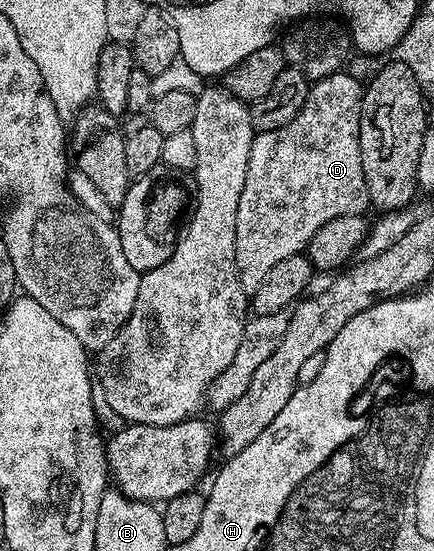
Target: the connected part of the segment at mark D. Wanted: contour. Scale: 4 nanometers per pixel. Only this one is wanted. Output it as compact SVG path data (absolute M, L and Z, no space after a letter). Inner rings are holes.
M346 70L338 71L324 79L317 79L311 83L311 91L307 94L305 105L289 125L272 131L261 131L256 134L253 145L249 149L249 169L245 173L245 189L241 189L241 201L237 201L237 241L235 242L235 256L237 257L237 273L241 281L241 289L248 297L254 295L261 281L265 281L265 273L277 265L277 261L285 261L285 257L300 254L306 248L307 242L325 225L325 221L333 221L333 217L342 215L358 215L366 212L369 207L367 190L365 189L365 173L361 169L361 149L359 148L359 110L363 104L364 84L354 79L354 74L347 75Z

